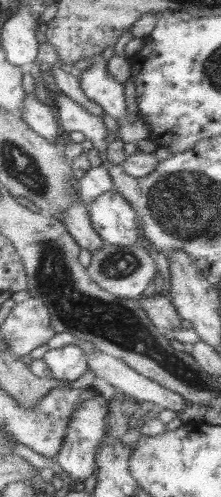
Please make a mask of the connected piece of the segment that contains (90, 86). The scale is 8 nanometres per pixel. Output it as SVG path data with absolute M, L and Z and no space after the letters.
M102 57L91 68L79 73L82 87L92 101L102 105L116 120L128 122L126 85L117 81L108 70L108 61Z

